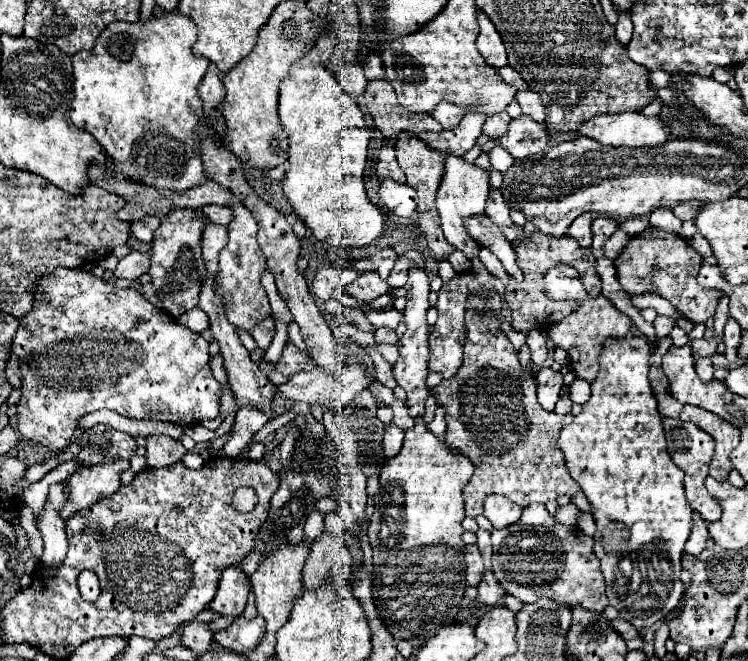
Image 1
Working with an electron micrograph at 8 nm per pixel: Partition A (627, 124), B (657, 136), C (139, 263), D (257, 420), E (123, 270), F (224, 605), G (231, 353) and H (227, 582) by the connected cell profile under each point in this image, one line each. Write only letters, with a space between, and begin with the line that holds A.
A B
C E
D
F H
G

